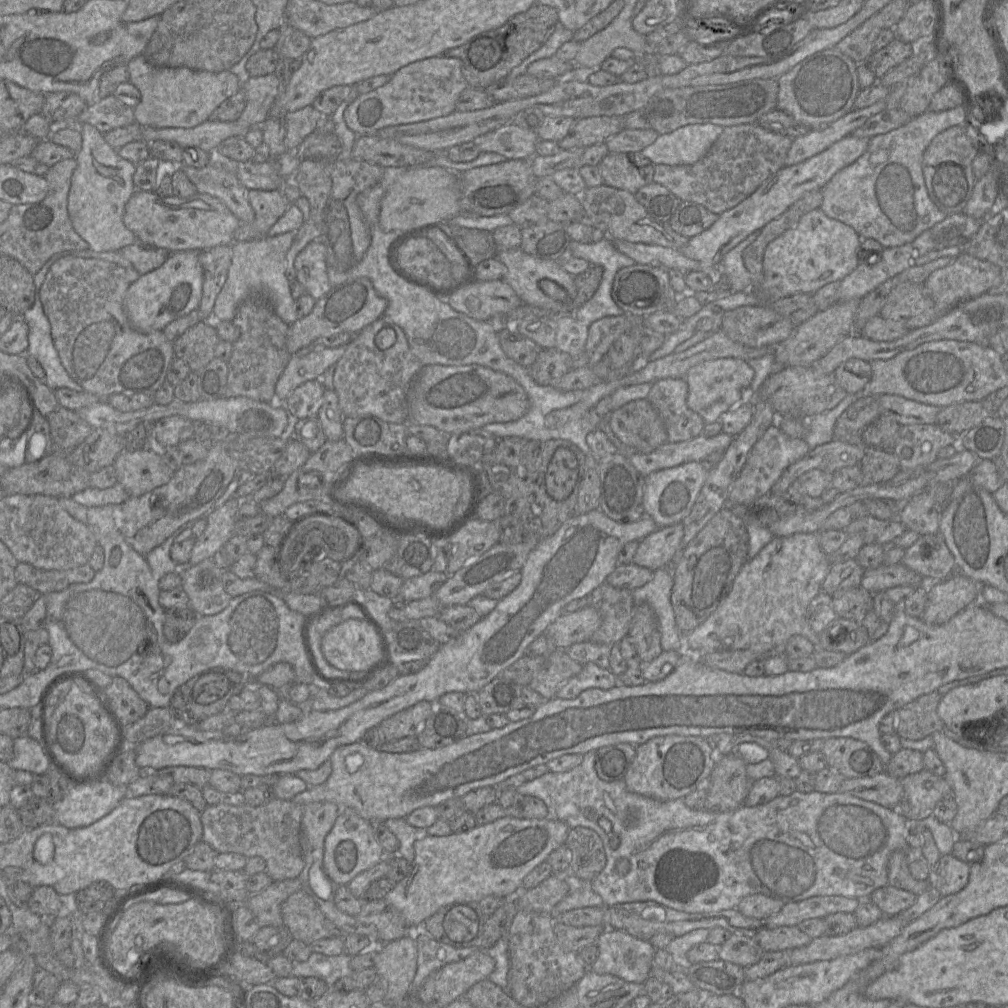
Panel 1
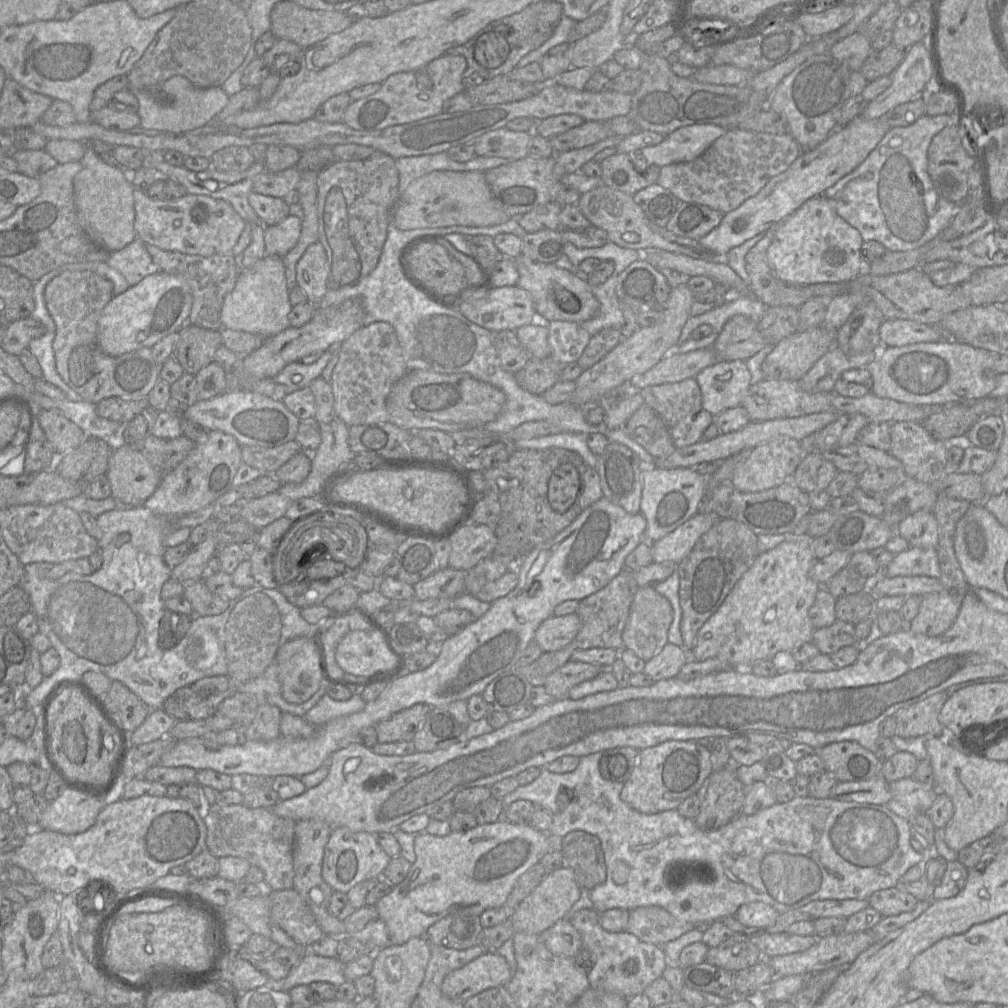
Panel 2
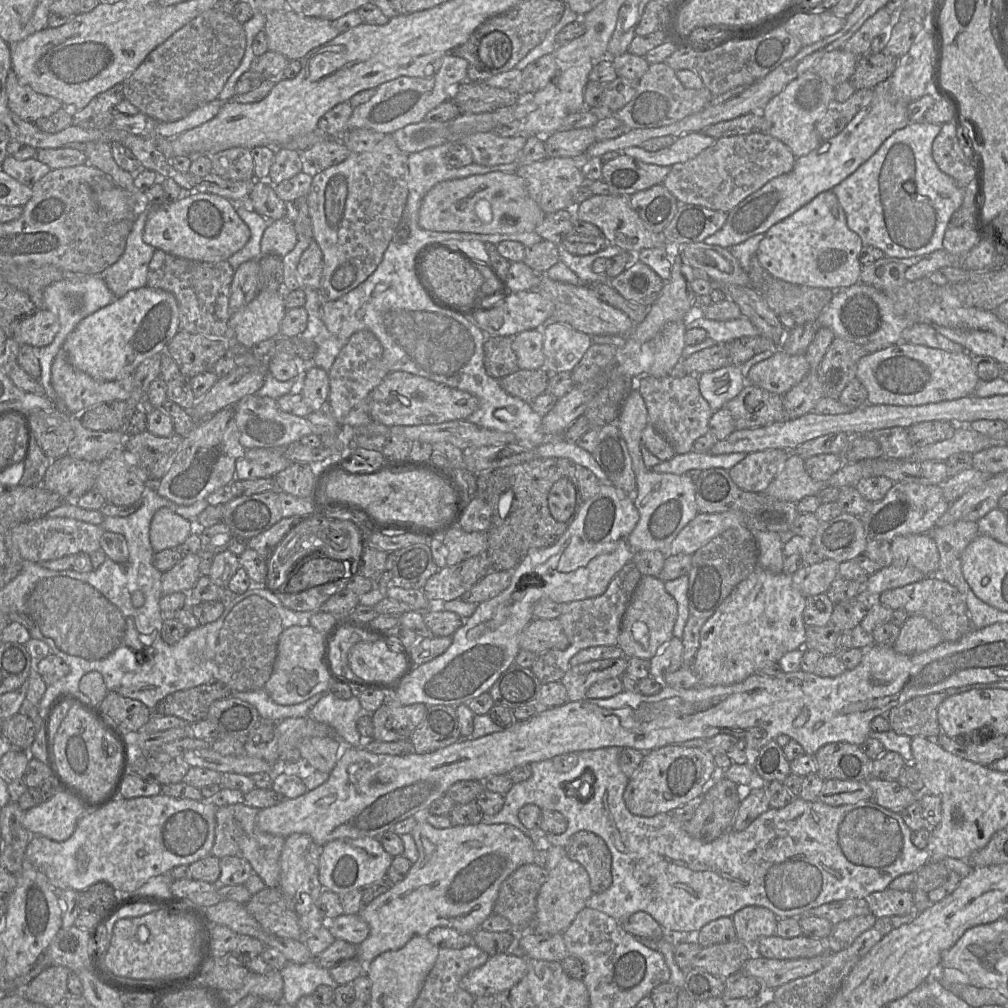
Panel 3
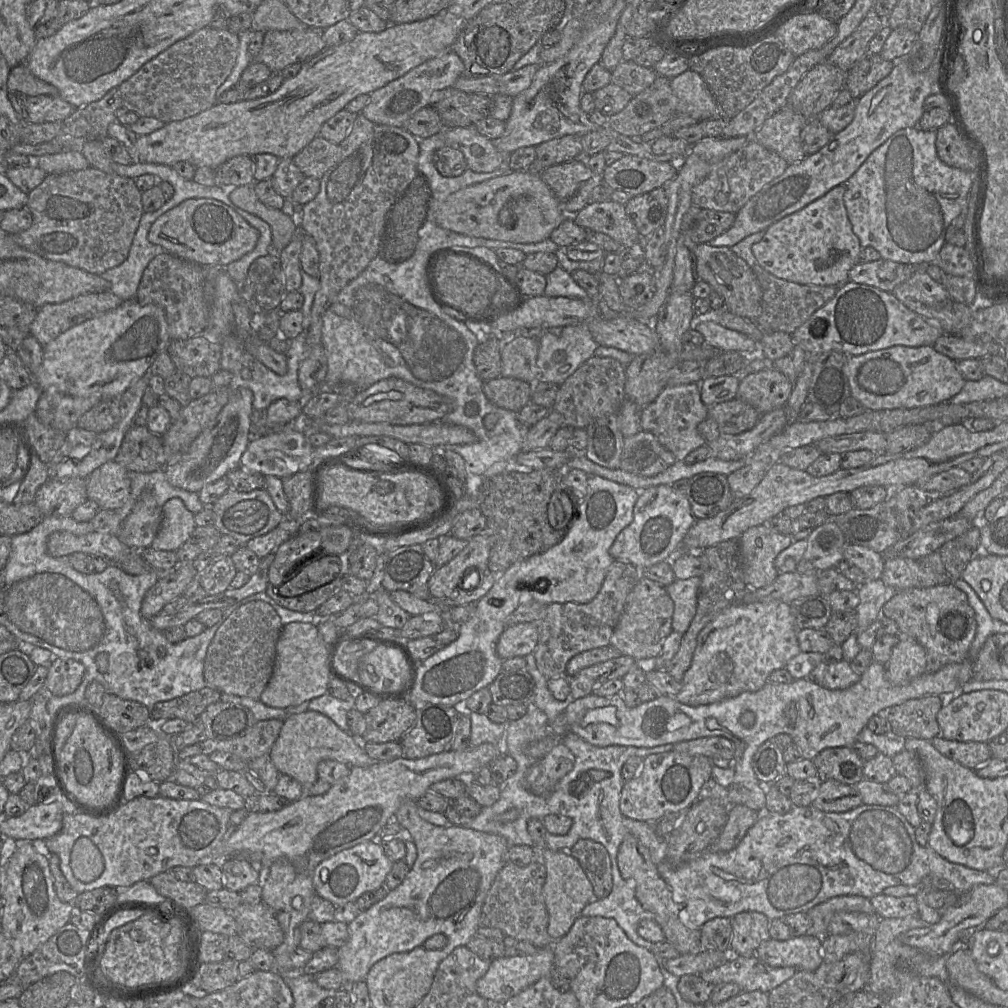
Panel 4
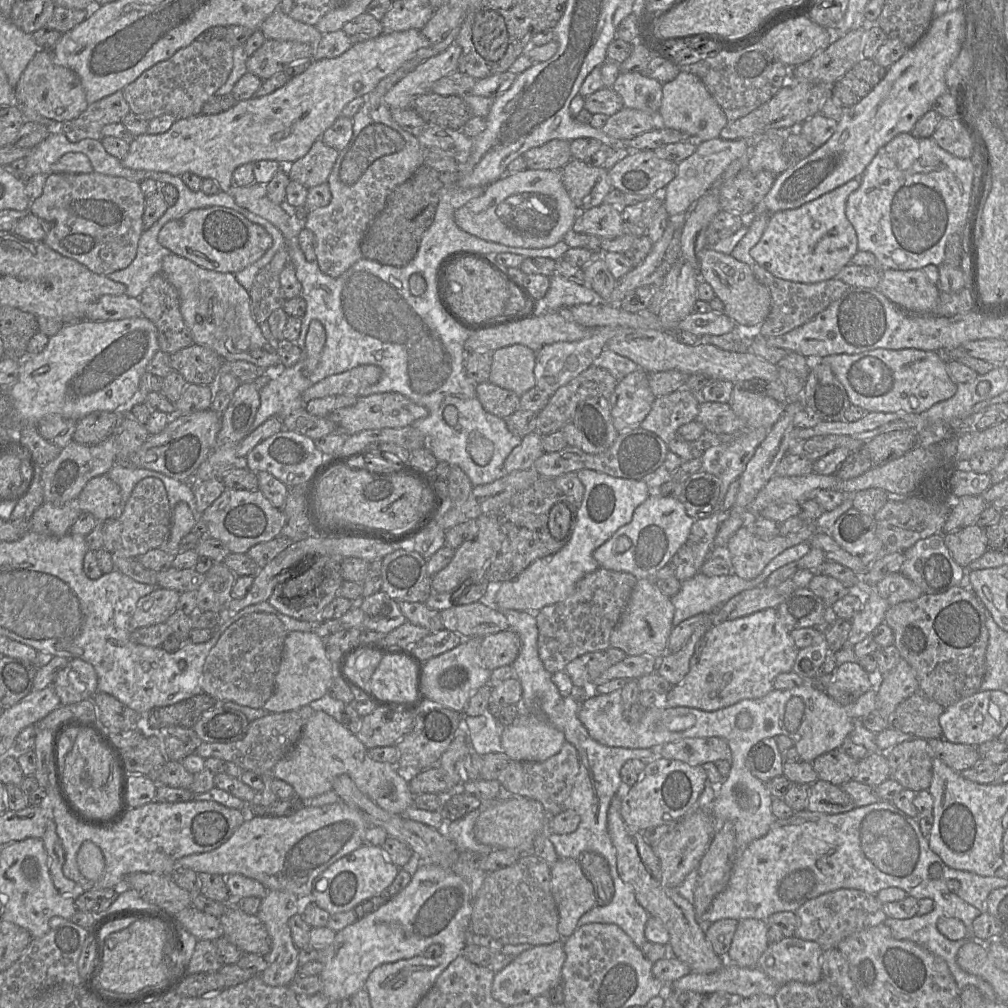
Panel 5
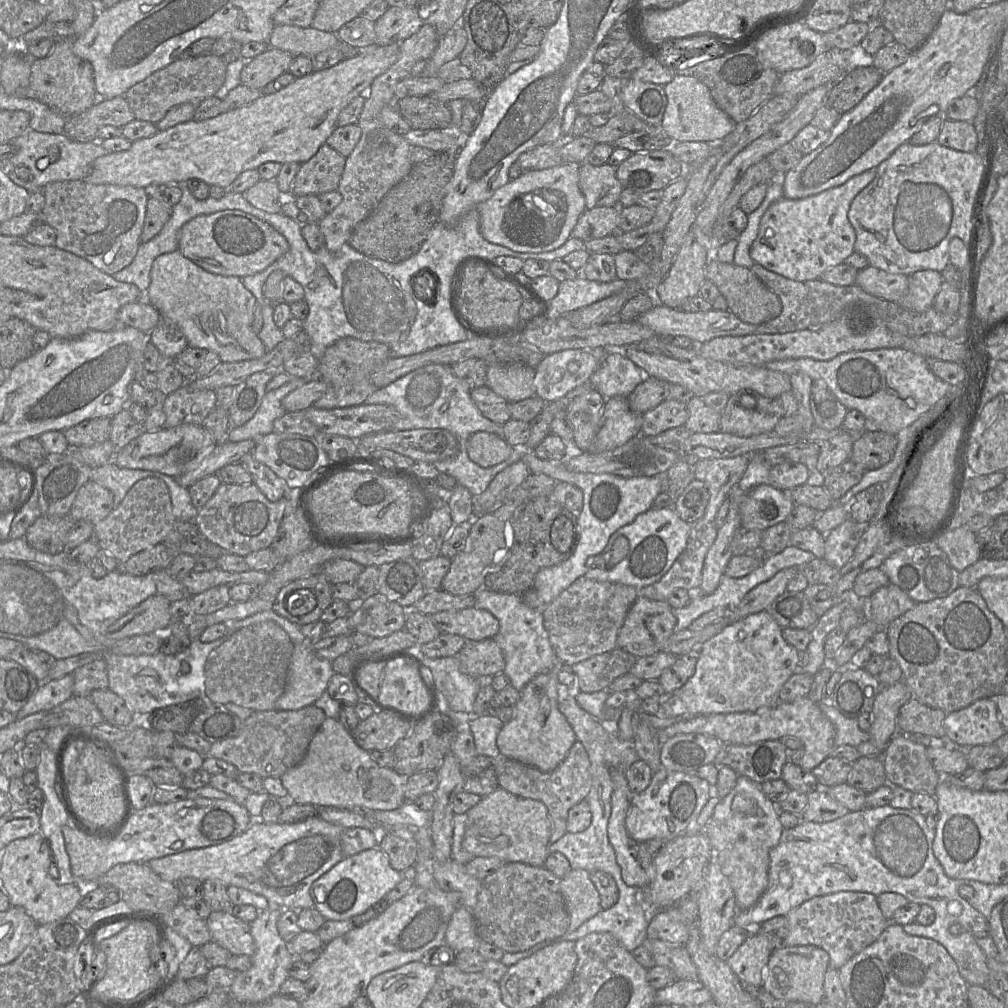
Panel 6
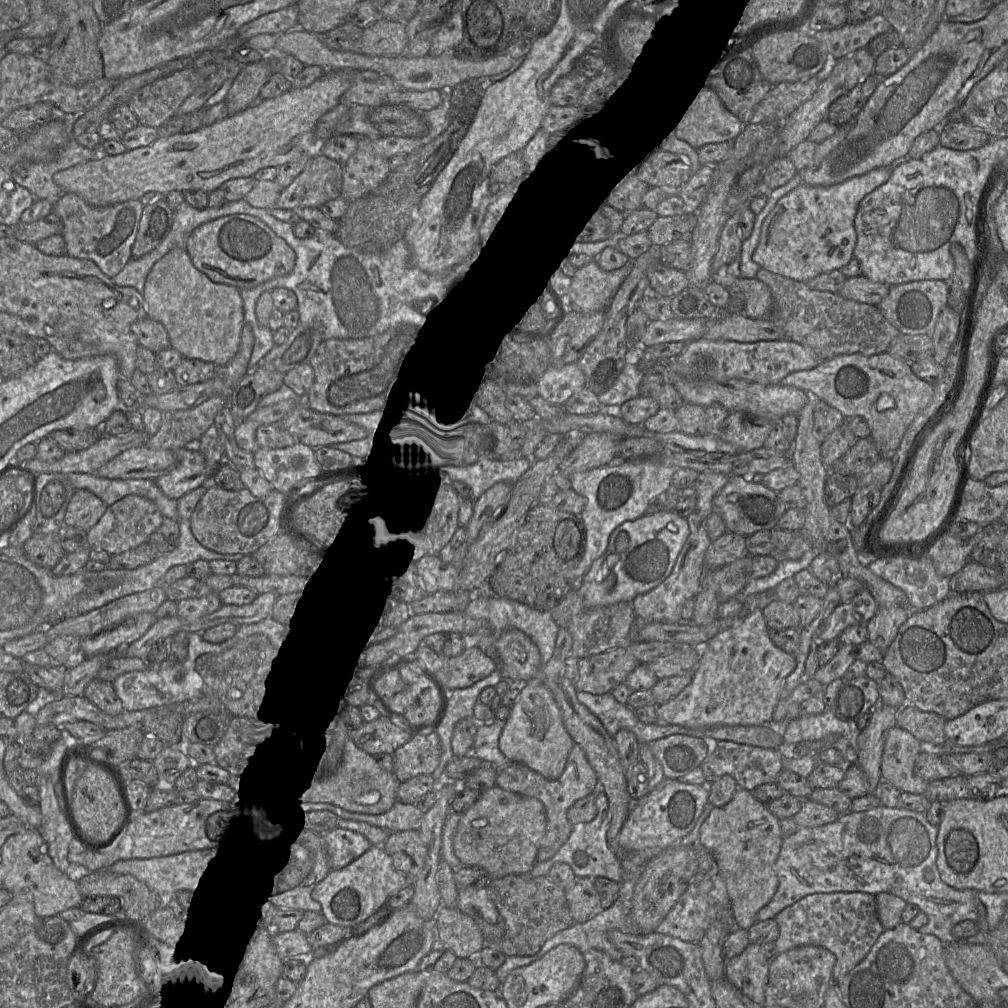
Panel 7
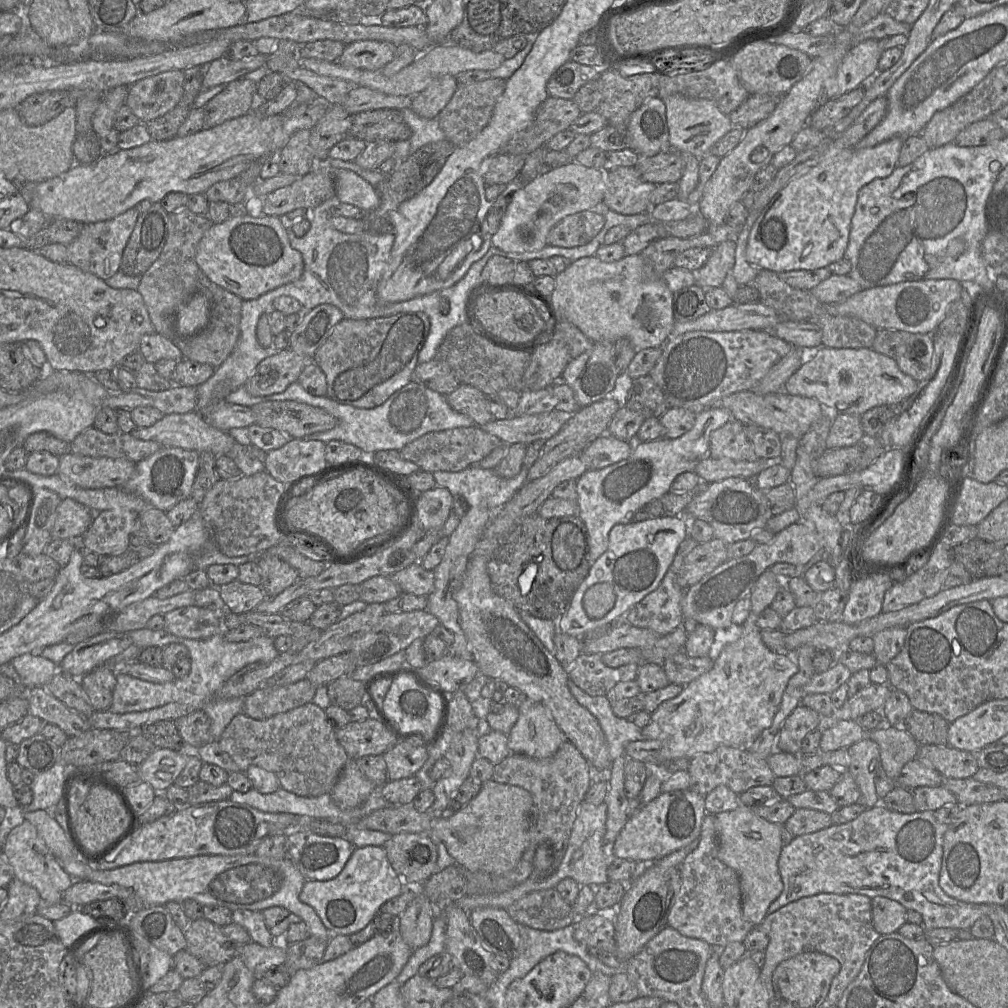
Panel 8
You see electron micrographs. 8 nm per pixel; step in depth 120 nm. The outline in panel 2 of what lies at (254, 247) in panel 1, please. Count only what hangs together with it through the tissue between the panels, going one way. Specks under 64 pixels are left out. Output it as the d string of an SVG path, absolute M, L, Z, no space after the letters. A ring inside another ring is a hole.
M266 255L249 267L241 267L234 289L224 299L221 310L221 323L224 328L249 332L270 338L290 326L288 315L292 309L289 300L289 288L286 283L283 258Z

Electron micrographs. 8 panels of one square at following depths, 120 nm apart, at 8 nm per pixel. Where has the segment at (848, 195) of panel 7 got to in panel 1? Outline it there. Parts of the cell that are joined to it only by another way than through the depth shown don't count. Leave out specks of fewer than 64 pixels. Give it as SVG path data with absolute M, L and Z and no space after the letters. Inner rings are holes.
M820 207L804 214L794 227L767 245L763 257L764 279L757 297L762 303L771 303L795 294L814 294L828 283L842 281L859 264L861 241L851 226L829 218Z

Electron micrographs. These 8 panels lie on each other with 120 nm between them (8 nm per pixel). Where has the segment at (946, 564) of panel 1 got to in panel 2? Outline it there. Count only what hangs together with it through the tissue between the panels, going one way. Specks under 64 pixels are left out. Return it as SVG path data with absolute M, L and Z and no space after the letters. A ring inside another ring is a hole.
M910 547L897 554L882 575L893 578L898 576L928 576L939 579L941 569L938 553L934 548Z

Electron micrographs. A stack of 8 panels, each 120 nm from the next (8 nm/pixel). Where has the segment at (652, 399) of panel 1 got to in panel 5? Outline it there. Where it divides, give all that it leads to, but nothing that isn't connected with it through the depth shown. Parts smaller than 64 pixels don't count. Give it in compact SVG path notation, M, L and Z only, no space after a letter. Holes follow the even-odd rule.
M678 389L670 394L656 397L652 408L640 427L655 433L683 461L702 458L702 446L698 440L679 440L678 429L695 420L699 413L699 394L687 389Z

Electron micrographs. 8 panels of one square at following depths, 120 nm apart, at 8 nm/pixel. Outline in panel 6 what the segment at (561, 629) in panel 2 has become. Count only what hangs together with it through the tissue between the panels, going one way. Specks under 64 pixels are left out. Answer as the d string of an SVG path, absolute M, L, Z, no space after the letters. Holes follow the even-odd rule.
M493 638L466 641L458 653L460 670L472 677L490 677L503 673L505 659Z

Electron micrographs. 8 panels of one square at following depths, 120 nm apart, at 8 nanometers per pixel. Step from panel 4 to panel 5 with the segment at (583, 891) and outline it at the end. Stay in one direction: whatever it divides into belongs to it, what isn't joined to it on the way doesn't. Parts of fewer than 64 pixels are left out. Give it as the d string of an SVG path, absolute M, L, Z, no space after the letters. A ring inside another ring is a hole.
M559 858L550 870L550 889L558 911L557 931L565 939L576 930L579 918L596 905L594 890L576 859Z

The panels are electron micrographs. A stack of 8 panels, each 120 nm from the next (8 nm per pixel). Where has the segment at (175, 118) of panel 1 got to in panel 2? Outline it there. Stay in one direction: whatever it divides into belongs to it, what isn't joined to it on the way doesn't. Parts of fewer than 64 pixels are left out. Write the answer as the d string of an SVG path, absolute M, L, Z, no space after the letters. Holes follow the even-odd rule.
M180 75L173 76L164 82L159 96L137 90L131 91L139 102L136 113L141 119L140 127L173 133L186 132L205 126L217 118L219 112L229 101L229 96L222 87L199 88Z

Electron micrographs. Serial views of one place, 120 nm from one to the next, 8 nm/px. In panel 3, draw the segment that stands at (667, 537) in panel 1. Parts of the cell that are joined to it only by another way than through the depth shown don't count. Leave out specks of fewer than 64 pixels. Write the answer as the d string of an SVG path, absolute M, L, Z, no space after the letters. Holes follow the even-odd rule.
M726 511L721 513L698 513L675 537L666 551L661 551L665 557L677 554L693 555L698 549L707 544L729 528L746 526L745 516L741 512Z

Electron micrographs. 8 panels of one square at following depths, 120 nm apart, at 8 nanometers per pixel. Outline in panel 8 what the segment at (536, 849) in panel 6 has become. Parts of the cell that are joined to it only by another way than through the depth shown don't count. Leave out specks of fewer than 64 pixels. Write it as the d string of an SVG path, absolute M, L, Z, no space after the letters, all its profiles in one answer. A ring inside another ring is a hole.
M490 779L481 785L479 793L473 799L460 810L455 811L449 818L429 814L427 811L419 812L412 804L404 804L375 810L356 823L345 825L357 825L359 828L382 831L389 835L402 832L424 834L431 838L435 844L440 841L443 842L449 855L455 860L455 864L463 869L469 872L503 874L510 872L517 866L529 844L533 803L533 797L527 790Z

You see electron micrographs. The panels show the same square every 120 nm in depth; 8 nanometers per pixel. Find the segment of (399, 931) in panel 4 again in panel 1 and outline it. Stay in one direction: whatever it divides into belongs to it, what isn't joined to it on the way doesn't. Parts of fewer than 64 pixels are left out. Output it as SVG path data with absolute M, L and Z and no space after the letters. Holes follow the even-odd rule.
M503 816L461 833L451 832L447 836L427 835L414 842L415 854L409 864L408 873L383 899L403 916L411 929L420 930L424 921L443 907L455 903L478 903L490 895L513 898L521 891L524 877L541 862L546 861L554 849L564 844L570 829L566 823L547 817L528 819Z

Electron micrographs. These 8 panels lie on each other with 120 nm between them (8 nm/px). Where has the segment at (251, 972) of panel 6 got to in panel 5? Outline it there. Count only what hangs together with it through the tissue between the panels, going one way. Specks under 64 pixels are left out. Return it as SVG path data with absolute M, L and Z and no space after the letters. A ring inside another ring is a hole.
M277 890L267 891L261 899L256 915L264 924L271 940L270 951L264 956L267 967L260 974L260 978L267 985L289 985L297 976L299 949L293 943L288 920L293 915L301 912L303 902L302 899L293 893Z

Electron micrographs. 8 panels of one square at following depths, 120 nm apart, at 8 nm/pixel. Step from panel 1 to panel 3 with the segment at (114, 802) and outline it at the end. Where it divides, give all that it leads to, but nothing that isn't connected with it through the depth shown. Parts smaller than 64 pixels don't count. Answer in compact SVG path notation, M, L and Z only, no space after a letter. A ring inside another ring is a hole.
M59 790L51 799L24 812L23 826L31 835L63 842L73 835L86 810L76 798Z

